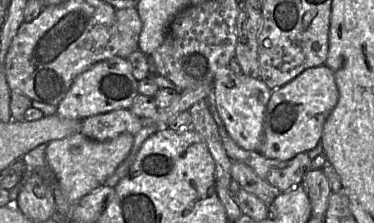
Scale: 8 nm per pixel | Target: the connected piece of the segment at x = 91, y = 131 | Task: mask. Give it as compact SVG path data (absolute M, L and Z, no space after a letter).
M121 109L81 120L80 133L91 140L106 142L124 133L135 136L142 128L142 119L130 109Z

